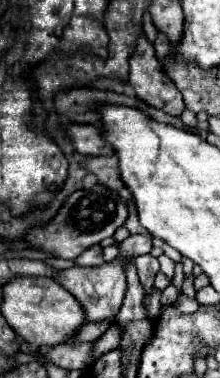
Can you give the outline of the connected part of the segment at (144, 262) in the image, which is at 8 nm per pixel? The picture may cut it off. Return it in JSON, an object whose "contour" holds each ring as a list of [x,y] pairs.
{"contour":[[[145,254],[135,260],[135,266],[137,266],[139,282],[145,290],[145,296],[149,296],[153,292],[153,280],[155,280],[155,274],[160,271],[160,264],[157,258],[153,258],[151,254]]]}

